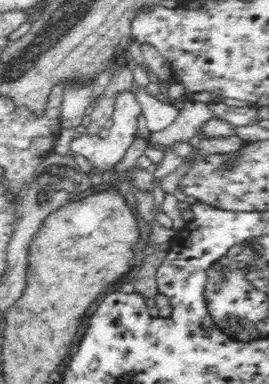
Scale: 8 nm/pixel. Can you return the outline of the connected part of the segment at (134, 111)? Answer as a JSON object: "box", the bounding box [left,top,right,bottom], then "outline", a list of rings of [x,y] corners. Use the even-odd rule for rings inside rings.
{"box":[70,92,142,174],"outline":[[[132,92],[121,94],[117,98],[114,107],[115,109],[112,117],[113,125],[109,129],[107,137],[100,138],[98,134],[89,135],[83,133],[81,135],[75,135],[70,143],[70,149],[73,153],[84,155],[84,157],[90,161],[92,164],[92,173],[102,174],[104,171],[112,171],[116,163],[121,161],[128,147],[132,145],[132,141],[137,138],[138,116],[142,113],[142,110],[135,95]]]}

